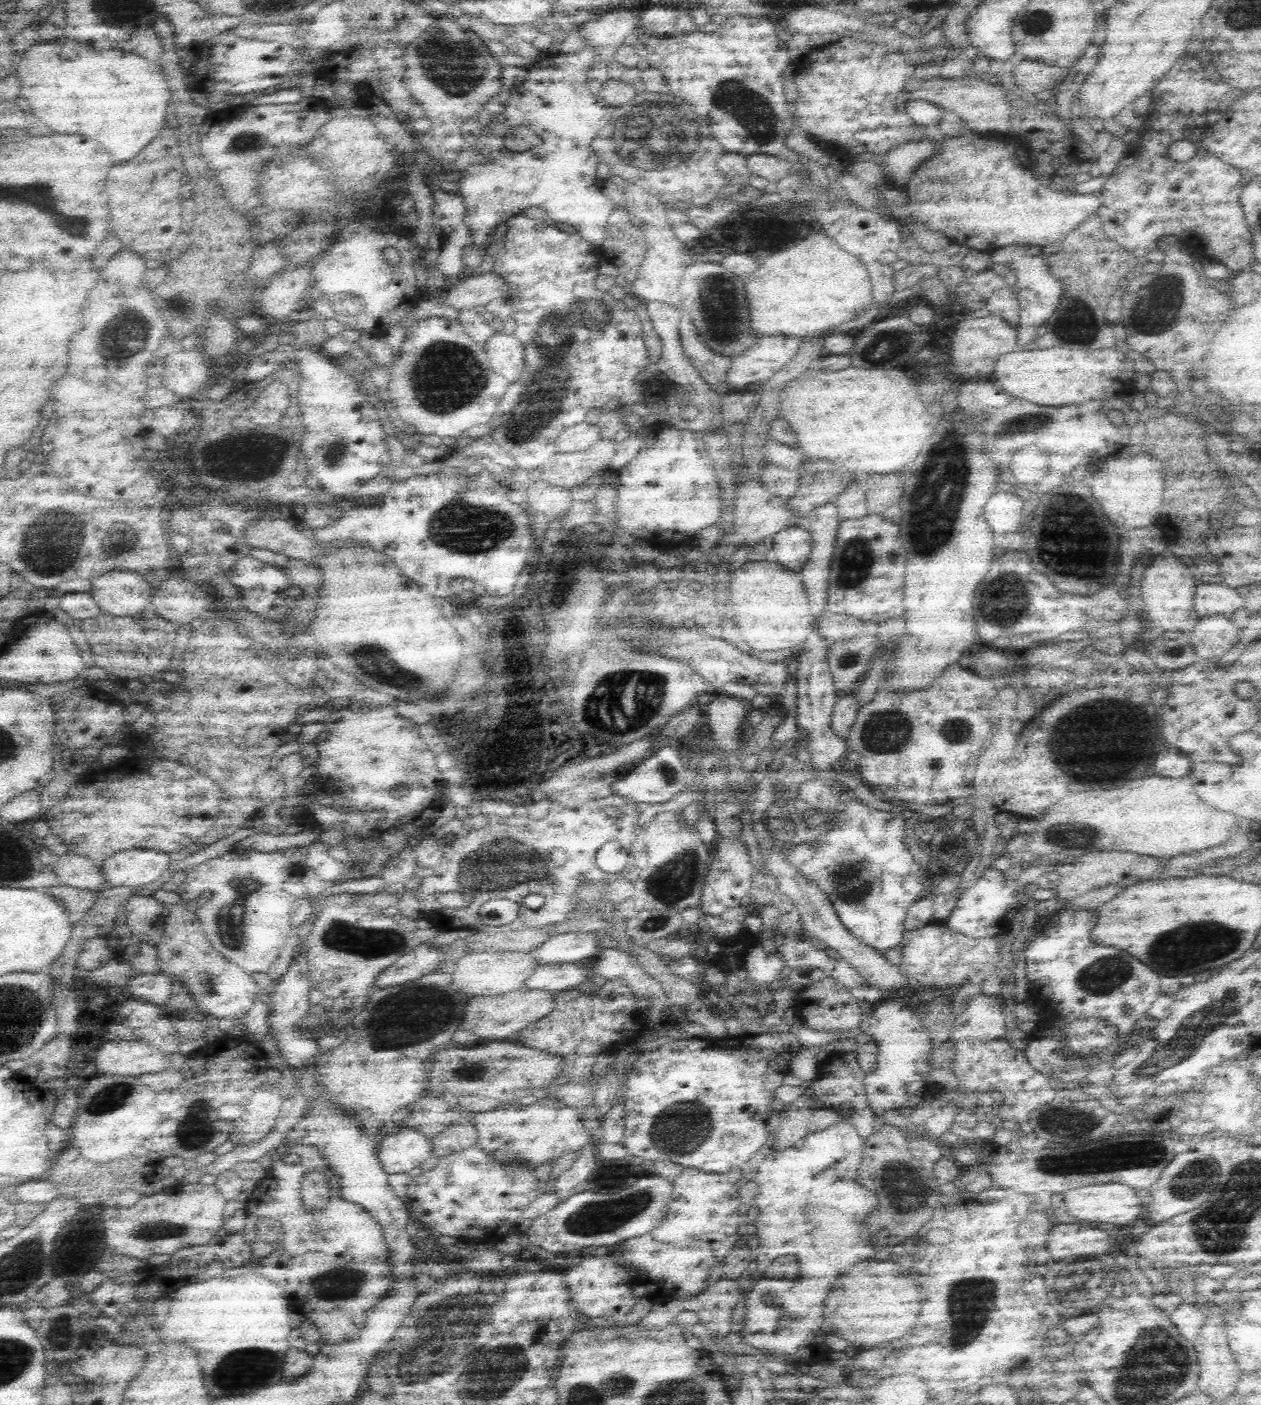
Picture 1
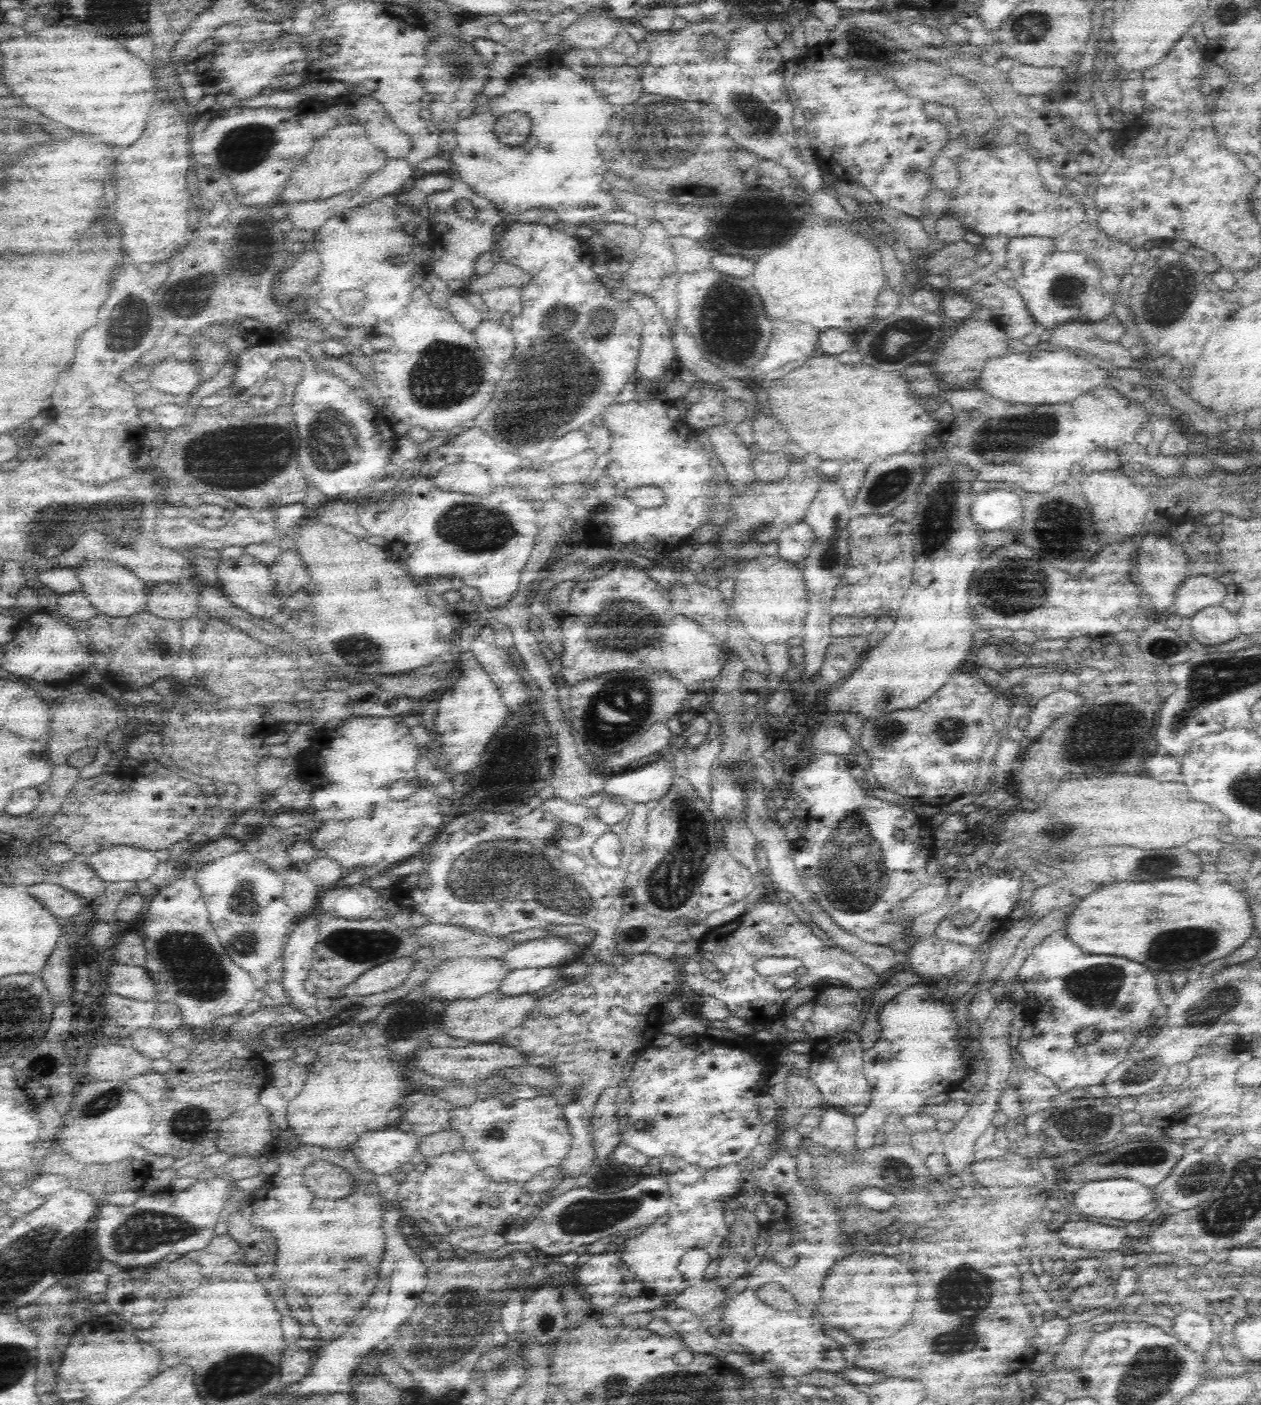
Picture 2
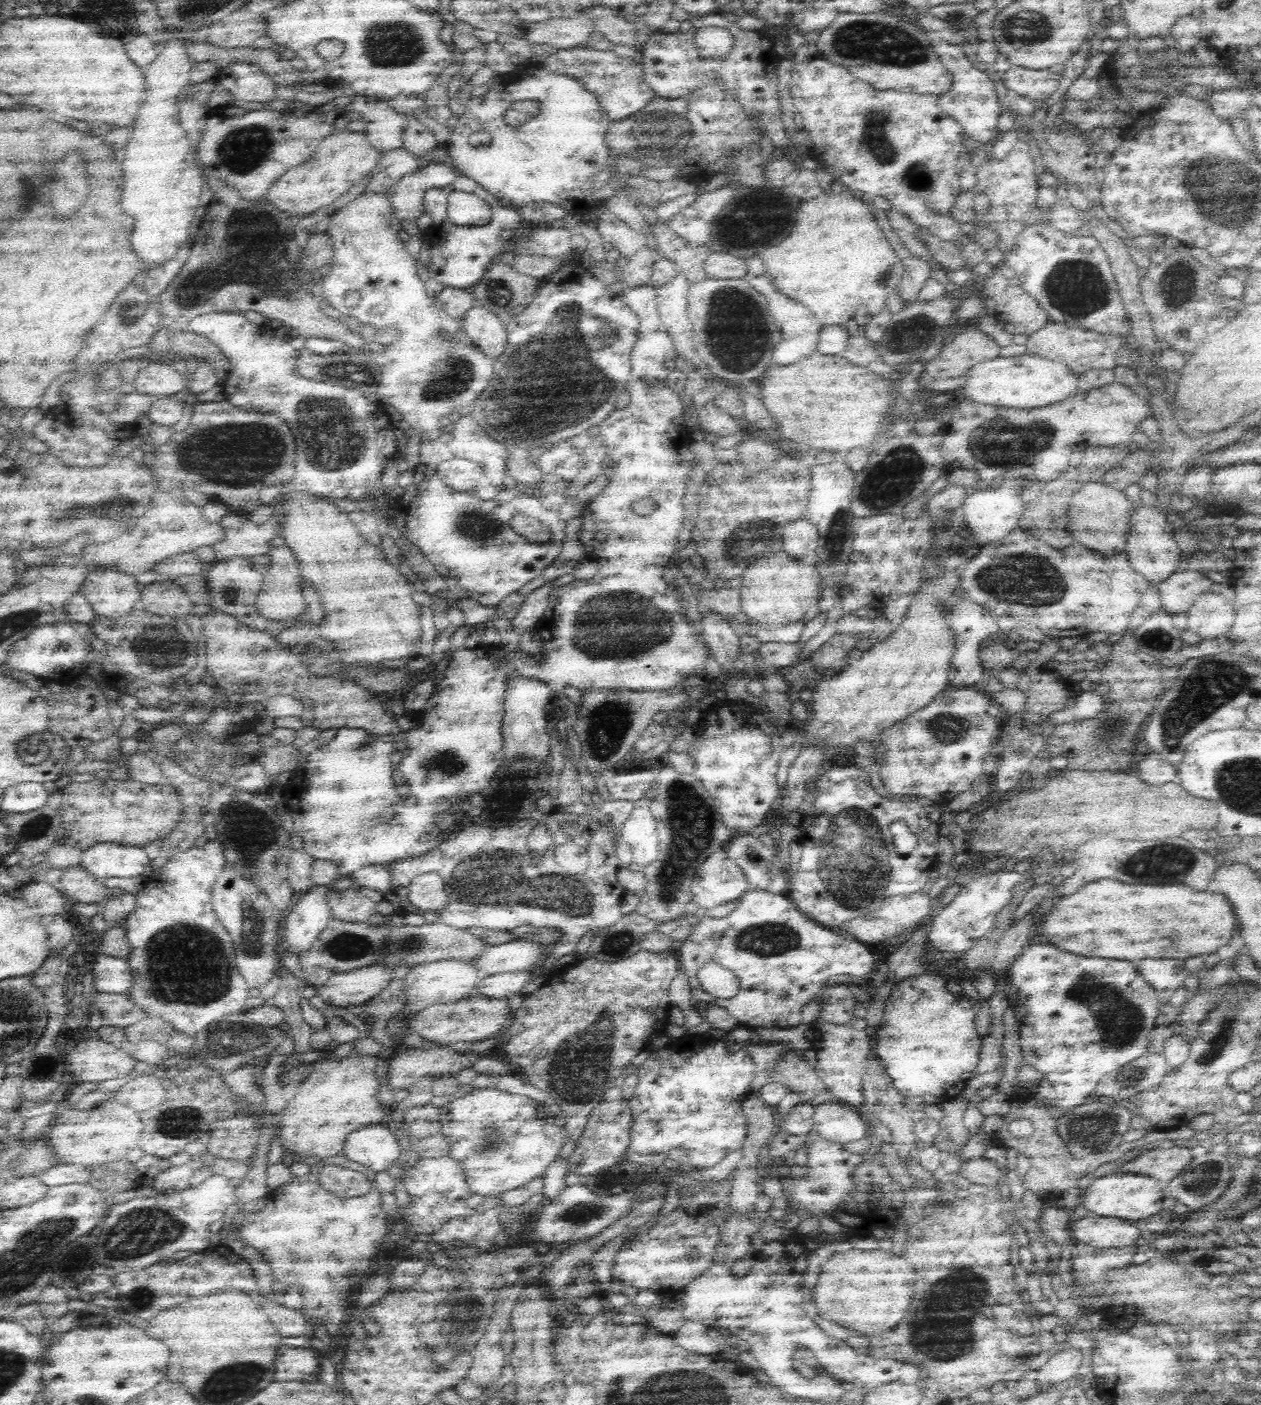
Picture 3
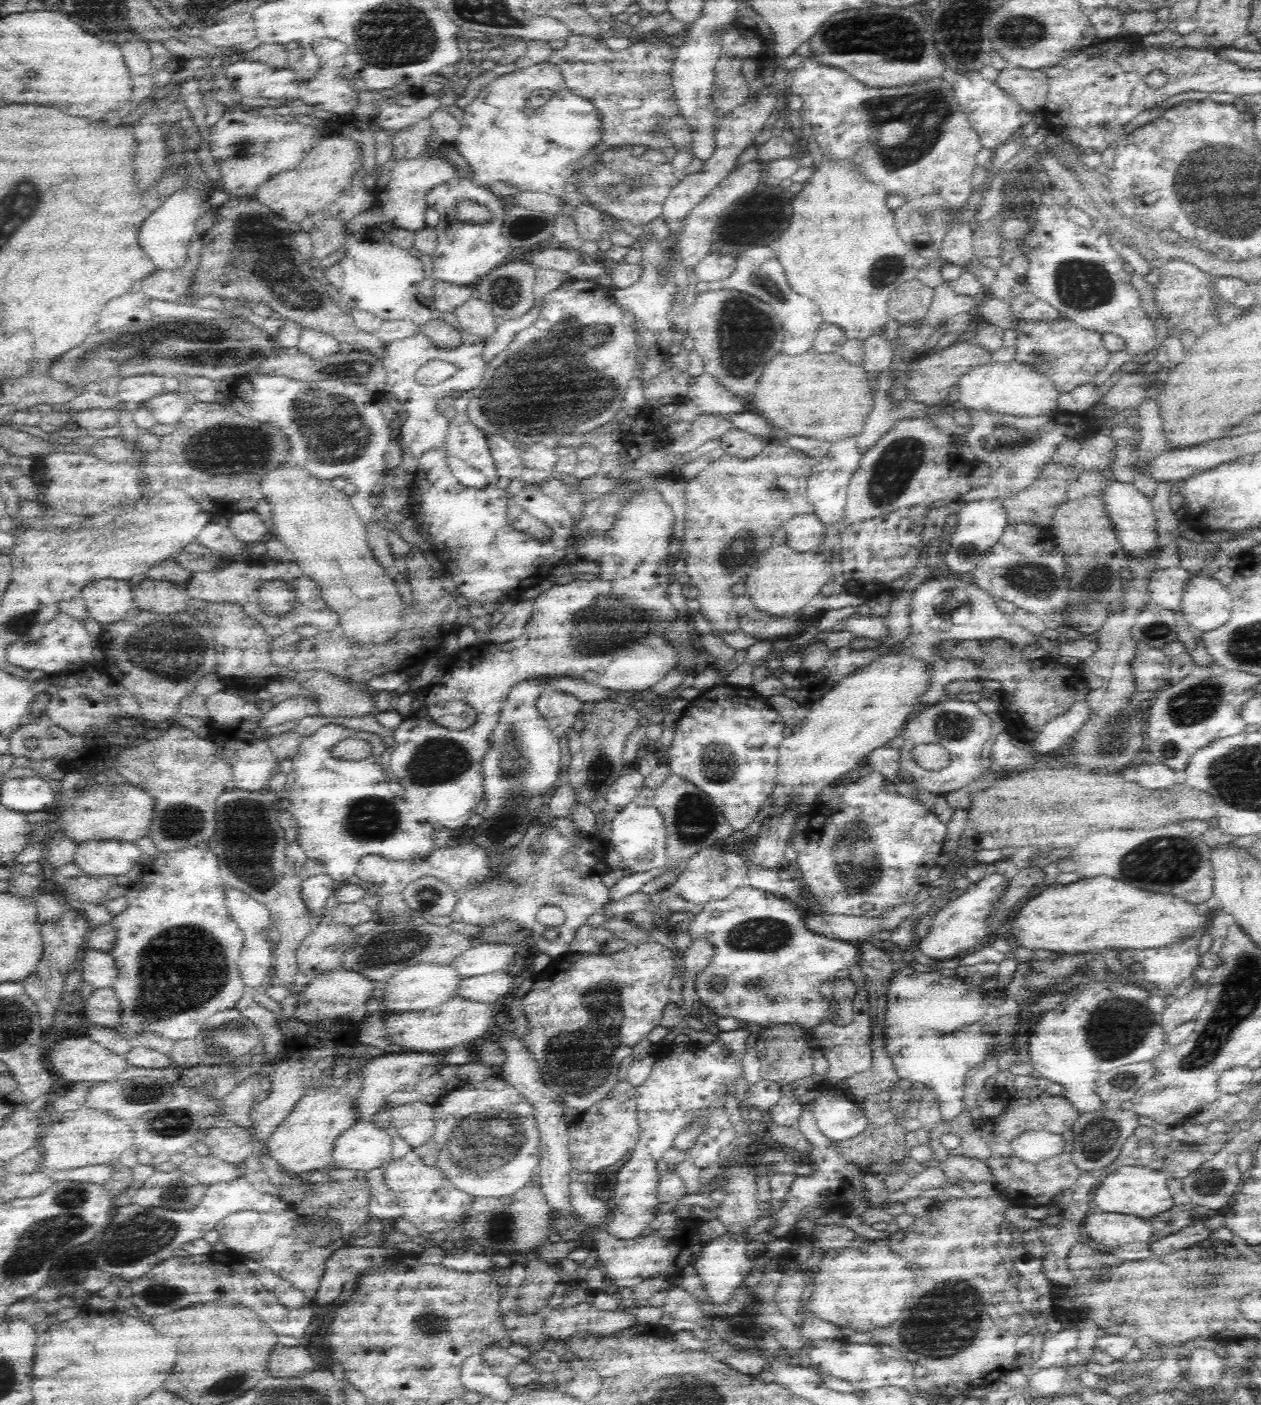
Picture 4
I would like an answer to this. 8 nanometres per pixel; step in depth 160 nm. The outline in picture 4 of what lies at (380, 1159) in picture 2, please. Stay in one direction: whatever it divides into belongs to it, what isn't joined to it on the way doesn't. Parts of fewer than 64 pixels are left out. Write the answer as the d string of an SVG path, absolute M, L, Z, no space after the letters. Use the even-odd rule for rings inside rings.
M358 1121L338 1136L334 1143L332 1158L332 1167L348 1170L370 1172L375 1168L386 1168L394 1160L392 1158L392 1137L384 1127L377 1126L374 1122Z

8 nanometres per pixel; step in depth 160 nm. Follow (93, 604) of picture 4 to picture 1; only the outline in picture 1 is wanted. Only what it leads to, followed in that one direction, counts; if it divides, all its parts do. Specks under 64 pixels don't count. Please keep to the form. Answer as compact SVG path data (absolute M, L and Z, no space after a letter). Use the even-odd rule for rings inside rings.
M107 572L91 584L94 600L107 615L133 617L150 609L155 583L137 572Z

